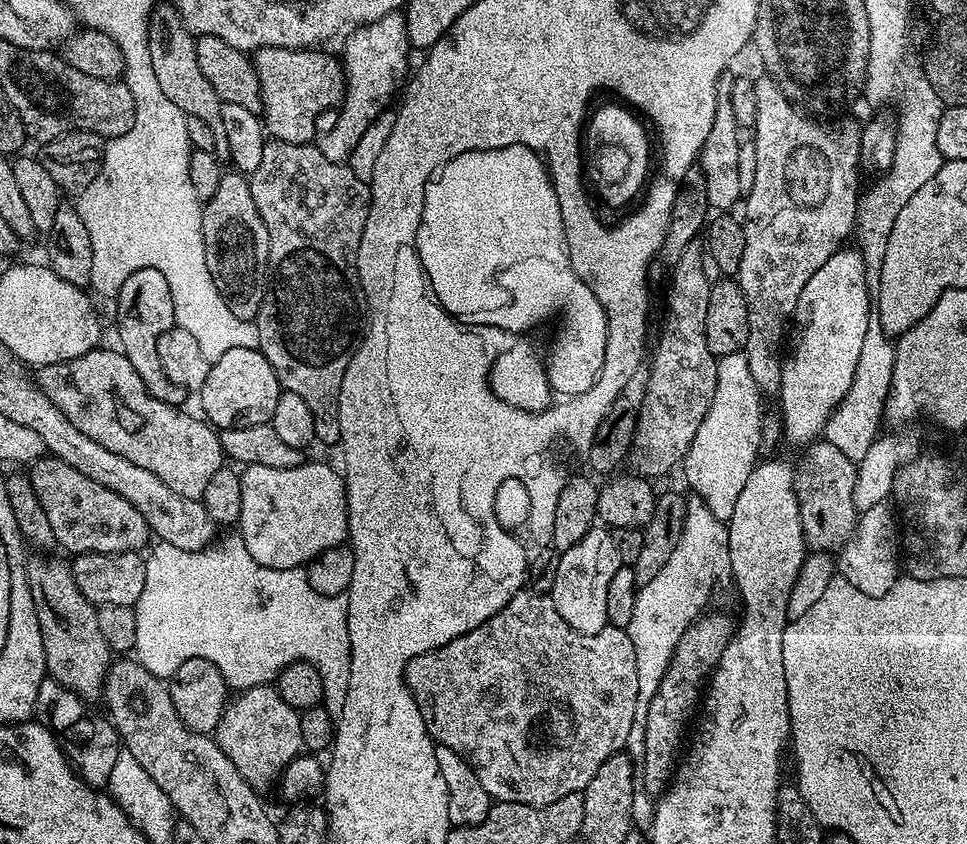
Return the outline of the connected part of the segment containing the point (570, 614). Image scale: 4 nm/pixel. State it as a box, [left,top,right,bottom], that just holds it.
[550,526,622,636]

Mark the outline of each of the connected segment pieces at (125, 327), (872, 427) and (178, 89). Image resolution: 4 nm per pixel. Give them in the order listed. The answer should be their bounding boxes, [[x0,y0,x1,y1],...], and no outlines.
[[114,268,186,405],[822,319,896,462],[148,2,230,162]]

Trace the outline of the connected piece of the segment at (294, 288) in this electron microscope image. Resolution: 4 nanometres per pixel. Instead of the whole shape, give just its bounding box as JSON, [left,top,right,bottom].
[248,138,372,445]

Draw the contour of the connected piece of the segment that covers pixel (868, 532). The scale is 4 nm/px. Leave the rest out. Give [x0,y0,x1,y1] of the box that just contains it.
[836,502,902,597]

